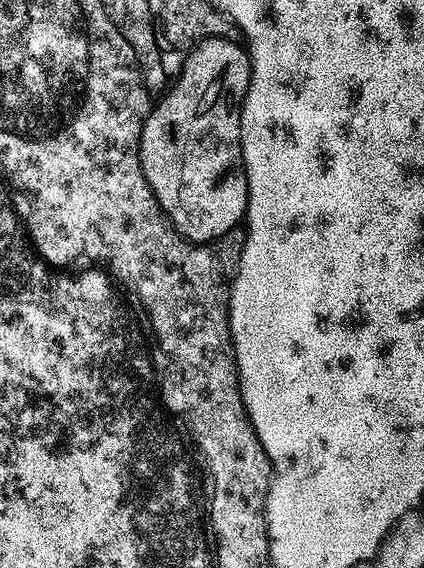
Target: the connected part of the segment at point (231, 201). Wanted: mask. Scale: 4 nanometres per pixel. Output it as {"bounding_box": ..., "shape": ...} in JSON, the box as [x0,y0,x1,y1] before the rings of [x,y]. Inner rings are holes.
{"bounding_box":[138,36,250,245],"shape":[[[220,36],[199,40],[193,50],[186,55],[186,61],[182,64],[181,72],[169,85],[165,95],[159,99],[163,100],[159,104],[157,101],[151,107],[148,118],[142,124],[142,137],[138,143],[138,157],[140,158],[140,166],[144,170],[144,178],[148,182],[148,186],[152,186],[152,194],[156,194],[163,212],[166,213],[175,230],[180,235],[185,236],[187,240],[193,240],[195,244],[209,245],[215,240],[222,239],[223,236],[230,235],[233,228],[237,228],[243,223],[246,214],[246,203],[248,202],[248,182],[246,181],[246,167],[242,165],[242,127],[240,126],[240,118],[242,117],[242,103],[249,85],[250,53],[241,43]]]}

